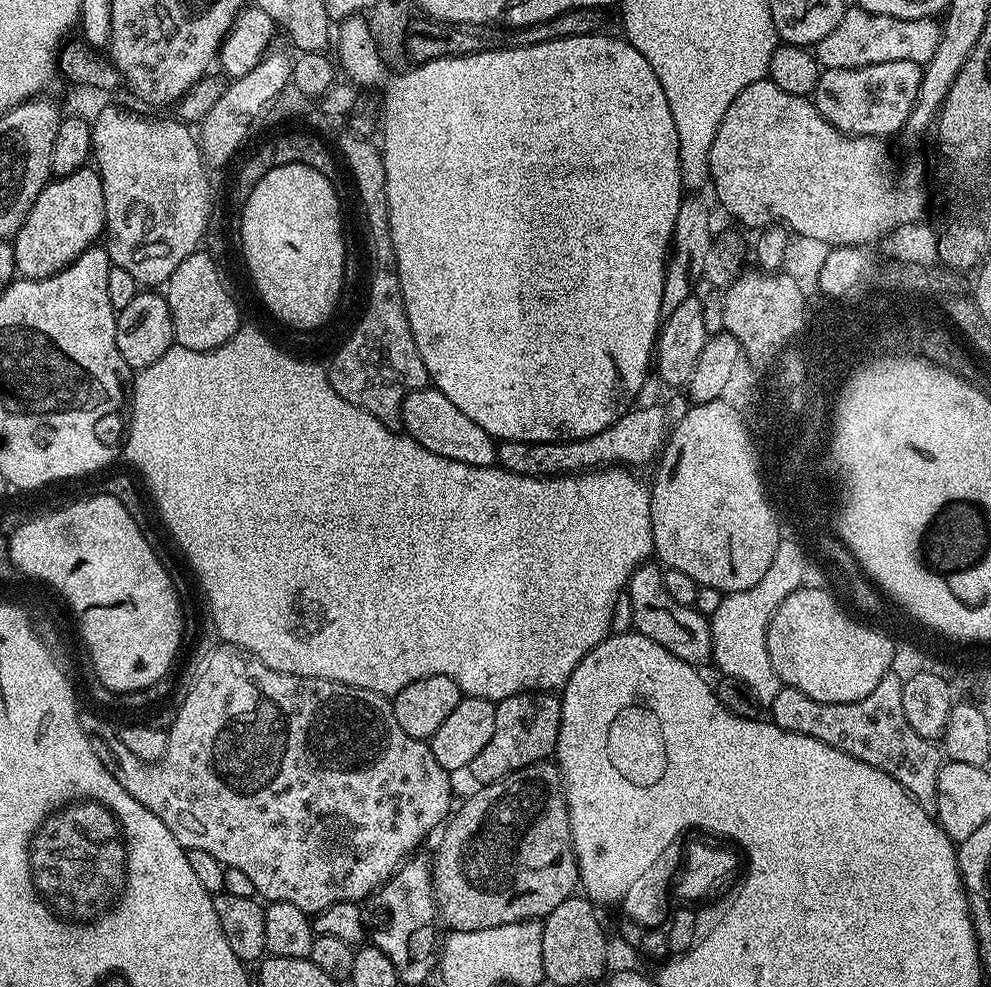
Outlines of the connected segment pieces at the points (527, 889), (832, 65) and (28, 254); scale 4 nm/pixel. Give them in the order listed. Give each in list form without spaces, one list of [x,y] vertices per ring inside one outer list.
[[[551,759],[540,760],[536,764],[526,766],[514,774],[506,774],[493,784],[485,784],[475,789],[477,792],[451,813],[450,819],[443,825],[439,833],[440,845],[436,848],[436,857],[431,857],[432,869],[432,898],[436,901],[436,910],[441,921],[449,924],[452,932],[473,932],[474,930],[490,930],[490,926],[506,926],[510,922],[523,920],[543,921],[554,910],[554,906],[562,906],[567,896],[577,891],[580,883],[580,871],[576,861],[576,851],[572,845],[572,831],[568,821],[568,803],[564,797],[564,778],[559,768]]]
[[[848,6],[842,14],[842,22],[814,45],[814,55],[821,69],[830,70],[850,70],[878,62],[914,62],[923,66],[938,50],[940,30],[941,25],[932,18],[903,20]]]
[[[85,166],[74,170],[74,174],[49,179],[48,185],[38,194],[34,206],[30,206],[26,222],[22,222],[11,241],[17,273],[26,280],[41,280],[61,272],[67,264],[73,264],[85,250],[93,247],[105,235],[105,216],[106,202],[103,200],[102,178],[95,167]]]

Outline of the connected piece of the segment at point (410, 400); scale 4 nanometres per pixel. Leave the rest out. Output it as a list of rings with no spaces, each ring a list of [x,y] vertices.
[[[425,386],[408,395],[400,407],[400,420],[407,435],[442,458],[454,458],[454,462],[487,468],[496,464],[497,441],[494,437],[486,434],[482,426],[470,422],[470,418],[466,418],[466,414],[462,414],[462,410],[458,410],[458,406],[454,406],[454,402],[450,402],[450,398],[446,398],[446,394],[439,392],[435,386]]]

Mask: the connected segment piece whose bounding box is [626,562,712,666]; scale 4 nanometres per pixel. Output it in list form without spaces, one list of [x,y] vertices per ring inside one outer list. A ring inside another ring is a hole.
[[[656,562],[639,564],[628,580],[626,589],[630,598],[632,627],[641,632],[650,642],[658,642],[662,650],[670,650],[674,658],[697,666],[707,665],[712,658],[712,626],[709,617],[703,616],[695,608],[681,606],[670,598],[664,585],[664,574],[661,565]]]

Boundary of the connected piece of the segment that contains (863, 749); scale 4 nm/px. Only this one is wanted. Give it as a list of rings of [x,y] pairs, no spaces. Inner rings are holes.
[[[899,671],[887,672],[858,702],[835,704],[834,702],[818,702],[810,698],[810,694],[802,694],[802,690],[781,687],[778,698],[770,705],[771,723],[780,728],[790,730],[794,734],[806,734],[810,738],[818,738],[894,778],[908,793],[916,799],[922,810],[935,813],[938,806],[938,770],[942,763],[942,752],[933,741],[922,738],[906,722],[906,714],[902,711],[902,690],[904,680]]]

